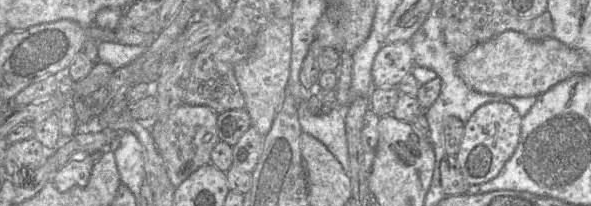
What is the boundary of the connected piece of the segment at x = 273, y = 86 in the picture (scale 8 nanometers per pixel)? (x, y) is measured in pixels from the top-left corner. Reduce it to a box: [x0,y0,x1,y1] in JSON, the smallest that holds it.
[234,18,292,135]

